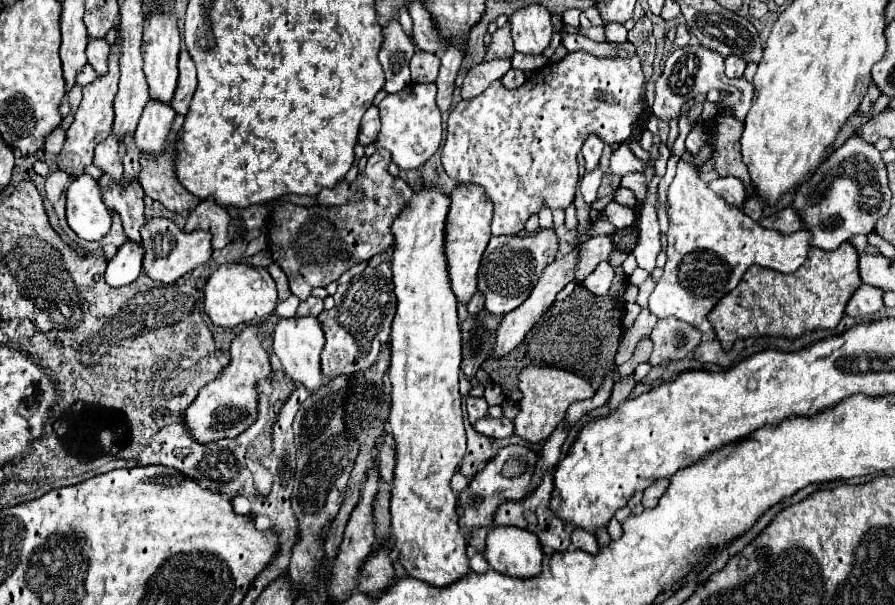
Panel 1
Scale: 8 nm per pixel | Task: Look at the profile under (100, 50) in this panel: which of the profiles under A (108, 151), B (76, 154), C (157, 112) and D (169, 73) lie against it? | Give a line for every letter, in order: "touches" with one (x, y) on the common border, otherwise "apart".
A: apart
B: touches (107, 63)
C: apart
D: apart

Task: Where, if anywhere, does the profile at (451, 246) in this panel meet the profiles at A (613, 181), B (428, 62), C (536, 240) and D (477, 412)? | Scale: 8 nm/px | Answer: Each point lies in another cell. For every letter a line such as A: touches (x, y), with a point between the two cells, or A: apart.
A: apart
B: apart
C: touches (480, 262)
D: apart

